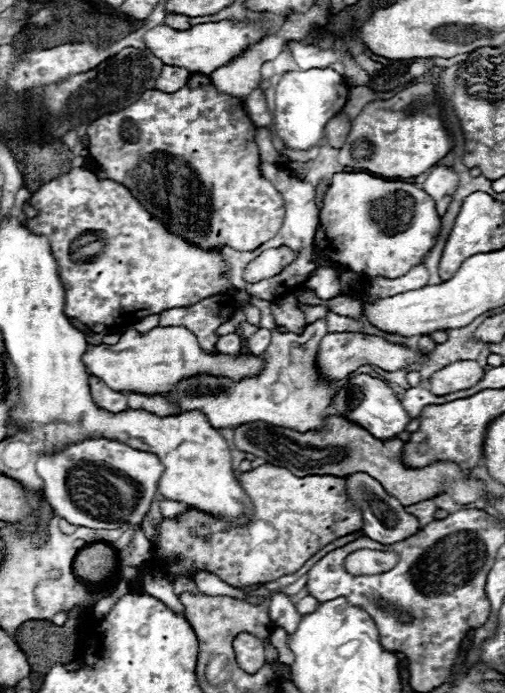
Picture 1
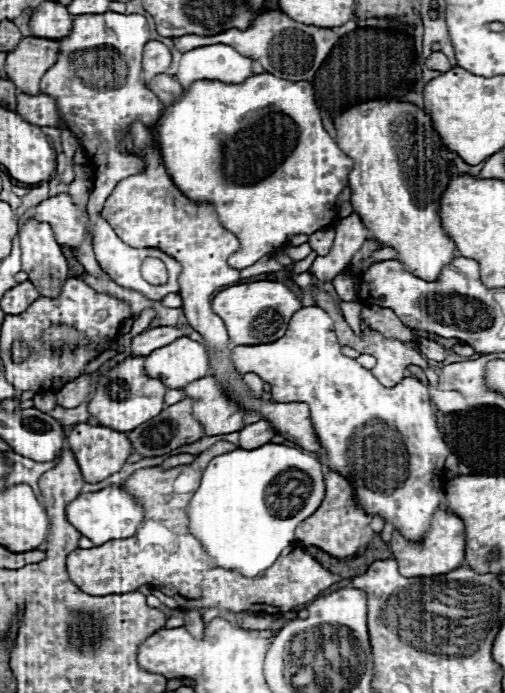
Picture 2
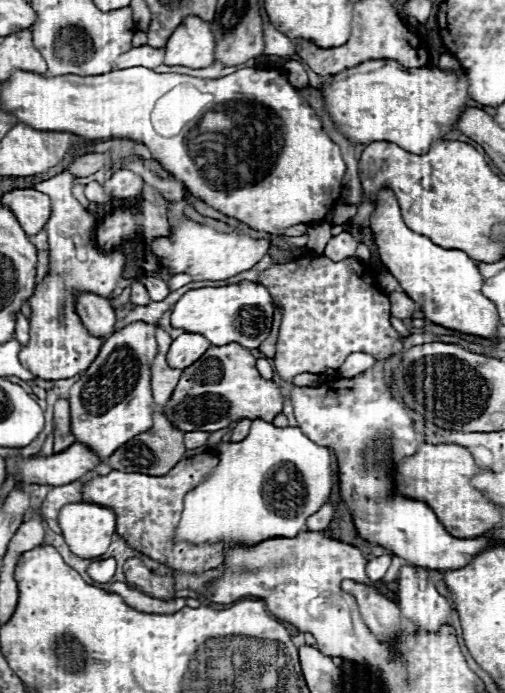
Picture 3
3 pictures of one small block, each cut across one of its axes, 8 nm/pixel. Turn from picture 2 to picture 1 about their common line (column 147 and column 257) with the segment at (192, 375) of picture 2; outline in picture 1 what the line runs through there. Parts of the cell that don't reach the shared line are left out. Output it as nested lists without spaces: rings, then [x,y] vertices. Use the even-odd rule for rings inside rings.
[[[156,326],[148,334],[138,334],[136,330],[128,328],[118,344],[100,344],[90,346],[82,362],[86,372],[98,376],[110,388],[118,392],[140,392],[140,394],[162,394],[168,392],[178,380],[194,374],[214,374],[214,376],[228,376],[232,380],[240,380],[242,376],[254,376],[262,368],[260,356],[224,356],[224,354],[206,354],[200,350],[196,336],[186,330],[184,326],[170,326],[160,328]]]

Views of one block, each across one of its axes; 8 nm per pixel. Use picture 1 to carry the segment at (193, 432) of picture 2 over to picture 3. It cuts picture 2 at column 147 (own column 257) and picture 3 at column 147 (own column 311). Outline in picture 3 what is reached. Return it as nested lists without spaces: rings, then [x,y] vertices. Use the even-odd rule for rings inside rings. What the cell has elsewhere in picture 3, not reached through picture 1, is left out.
[[[156,412],[154,414],[154,426],[148,432],[142,432],[138,436],[134,436],[132,440],[128,440],[124,446],[120,446],[110,458],[108,464],[114,470],[120,472],[138,472],[138,474],[148,474],[148,476],[164,476],[166,472],[170,472],[182,458],[184,458],[184,432],[174,428],[170,424],[170,420],[166,420],[164,414]]]

